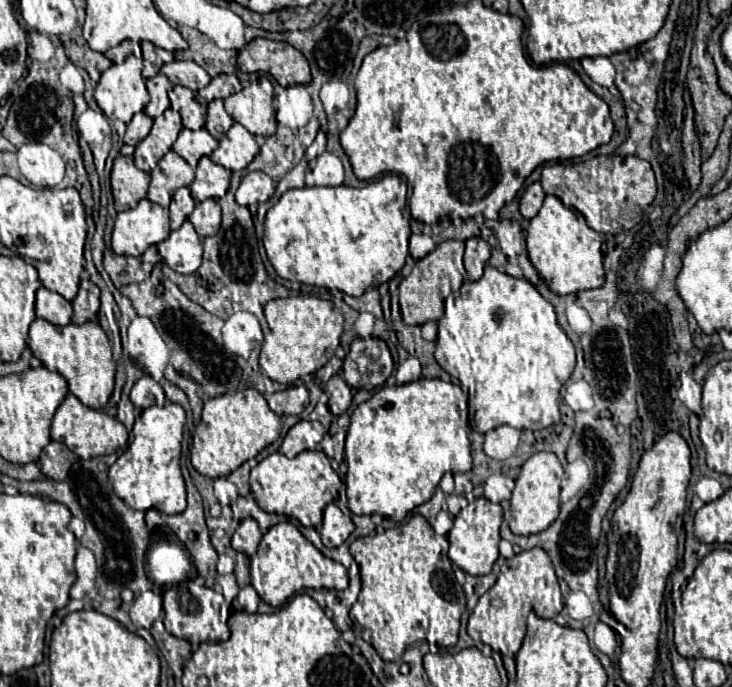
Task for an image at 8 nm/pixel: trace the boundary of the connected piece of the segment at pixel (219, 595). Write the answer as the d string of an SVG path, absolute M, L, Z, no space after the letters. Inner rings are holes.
M234 574L220 575L218 583L221 589L214 590L205 585L205 578L198 576L187 580L179 586L165 590L163 594L163 612L165 612L165 630L177 638L199 646L201 642L223 642L229 639L228 619L231 614L232 601L240 588Z

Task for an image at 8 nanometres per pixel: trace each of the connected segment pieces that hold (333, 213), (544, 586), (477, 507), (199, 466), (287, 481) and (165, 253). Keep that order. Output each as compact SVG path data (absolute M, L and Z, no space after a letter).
M385 174L361 188L351 186L305 186L287 190L275 206L267 210L263 246L275 272L291 282L303 282L329 290L341 290L349 296L361 296L369 286L389 282L407 260L409 222L403 216L407 206L407 182L399 174Z
M531 548L525 552L515 554L501 566L501 574L493 588L489 588L477 602L469 618L469 636L473 638L475 632L479 634L483 644L489 644L495 652L503 654L517 654L525 634L527 614L535 610L541 618L555 618L563 610L563 596L559 590L559 582L551 560L543 548Z
M475 498L469 502L453 520L453 528L447 534L449 540L449 560L457 564L463 572L471 576L489 574L497 556L499 556L499 526L503 520L503 512L499 504L489 502L487 498Z
M255 388L237 390L233 394L223 394L209 398L203 406L201 422L196 426L190 460L193 468L209 478L229 476L243 462L255 458L265 446L281 436L281 418L267 406L263 394Z
M305 450L295 458L273 452L251 470L251 492L257 504L265 512L297 518L305 528L315 528L321 524L323 508L337 500L339 488L341 478L331 468L331 462L323 450Z
M189 220L183 222L179 230L173 230L163 242L159 242L157 248L165 264L179 274L193 274L201 266L203 242Z

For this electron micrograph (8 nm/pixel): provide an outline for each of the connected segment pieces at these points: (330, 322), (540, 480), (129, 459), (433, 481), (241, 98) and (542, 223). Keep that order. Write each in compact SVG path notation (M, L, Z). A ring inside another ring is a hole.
M313 296L277 298L265 304L265 312L271 334L277 342L269 348L261 348L259 368L263 376L269 376L281 384L293 384L325 366L335 356L343 332L343 314L331 300Z
M535 452L523 466L521 474L515 480L515 490L511 498L511 520L509 528L513 534L529 536L543 532L559 516L559 472L563 470L561 462L553 452Z
M165 402L163 408L149 406L133 426L133 442L109 468L109 478L115 494L127 506L147 512L151 508L163 514L179 514L185 510L185 482L181 476L181 440L185 426L185 410L179 404Z
M419 378L415 382L409 382L409 384L401 384L401 386L383 386L379 388L367 402L359 404L355 408L355 412L351 414L351 424L349 424L349 430L347 430L347 440L345 440L345 462L347 462L347 473L345 474L345 487L347 498L347 506L353 514L381 514L385 518L391 518L391 520L403 520L413 508L425 504L439 480L443 478L445 472L467 472L471 470L473 466L473 460L471 460L471 442L468 438L469 431L469 418L468 418L468 395L464 393L459 385L452 382L446 382L443 380L427 380L427 378Z
M267 76L257 82L251 82L241 92L225 98L225 110L251 134L271 136L277 130L273 110L273 84Z
M545 196L539 214L529 222L527 250L531 264L555 294L575 294L605 284L601 234L589 228L579 212L563 206L555 196Z

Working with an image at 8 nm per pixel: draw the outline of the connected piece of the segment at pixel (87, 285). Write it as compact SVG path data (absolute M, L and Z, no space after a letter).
M81 280L79 286L79 294L75 296L73 304L73 324L85 324L91 320L97 320L97 312L99 312L99 288L91 282L91 280Z

